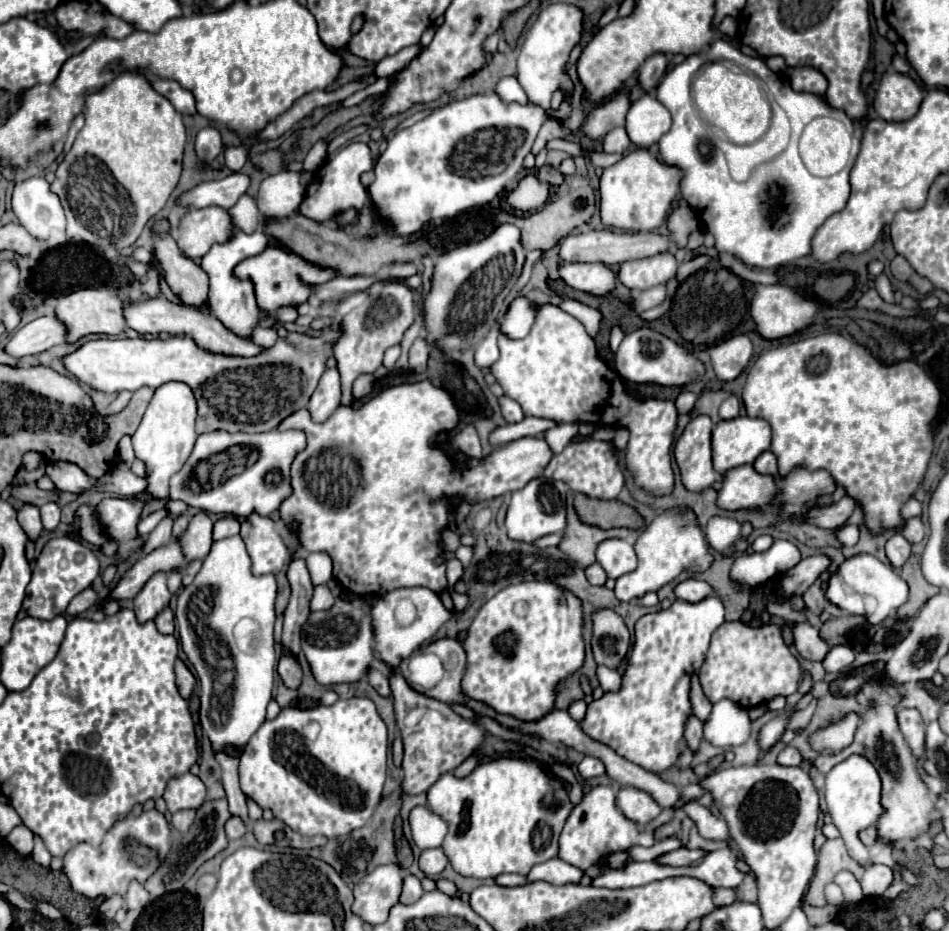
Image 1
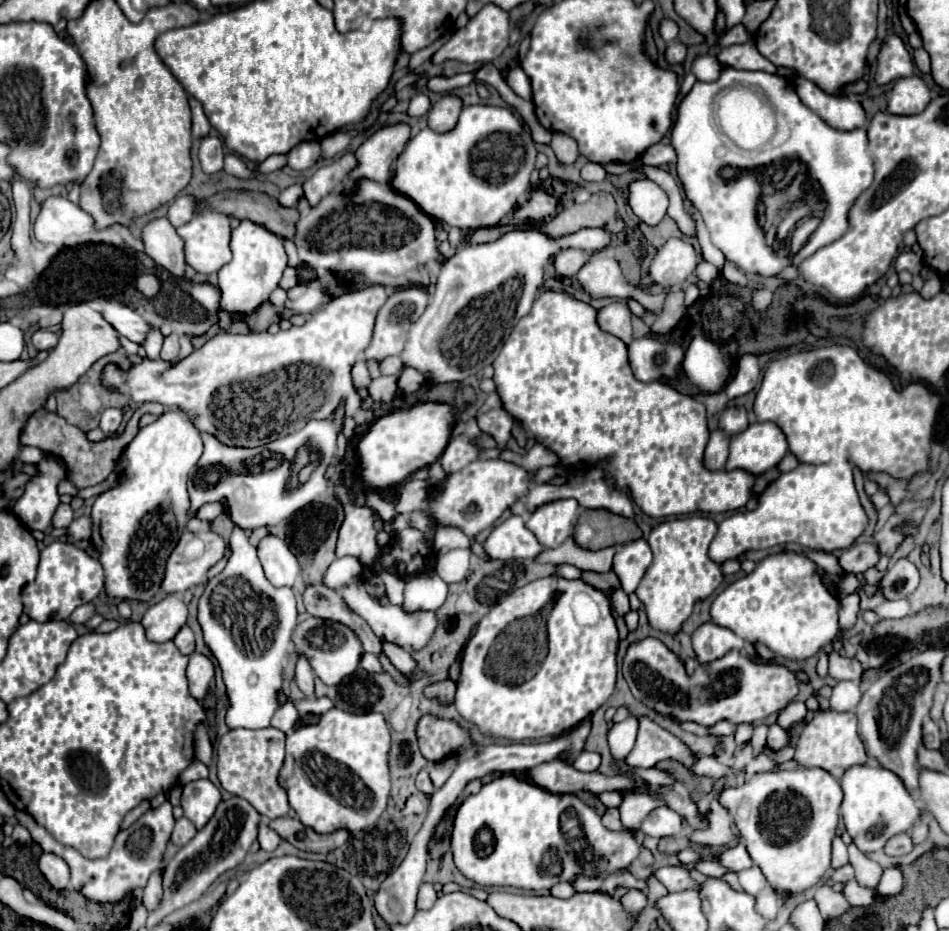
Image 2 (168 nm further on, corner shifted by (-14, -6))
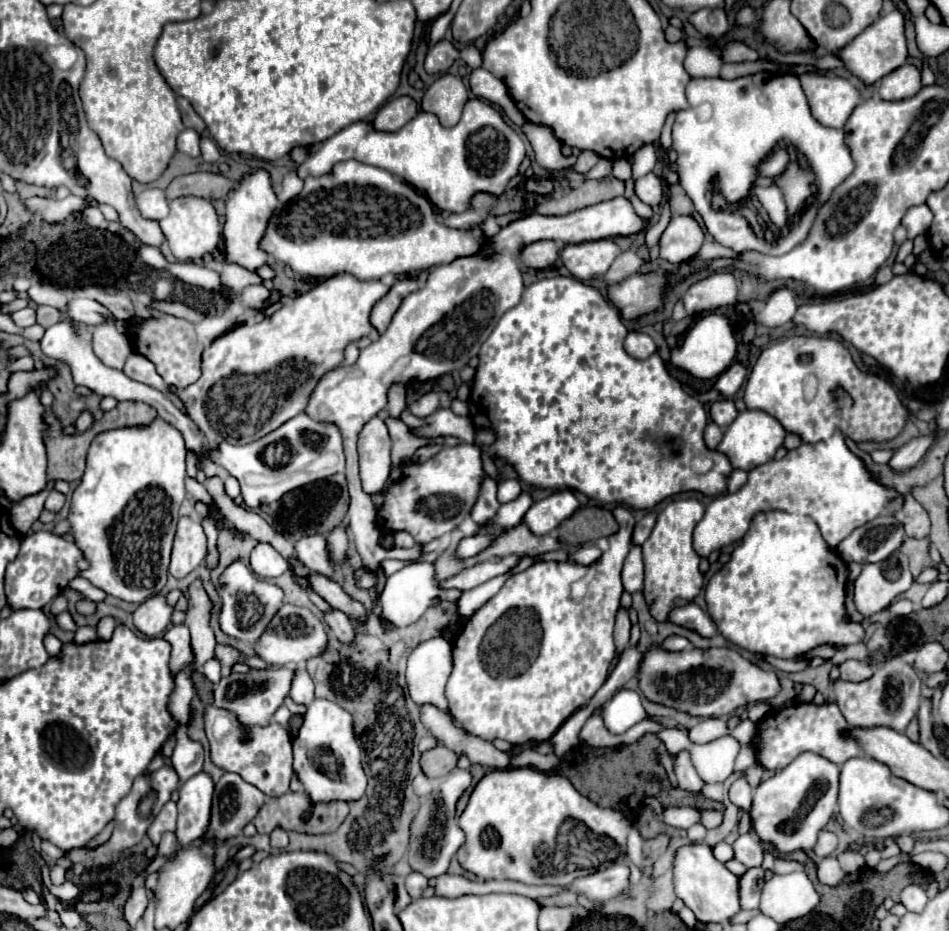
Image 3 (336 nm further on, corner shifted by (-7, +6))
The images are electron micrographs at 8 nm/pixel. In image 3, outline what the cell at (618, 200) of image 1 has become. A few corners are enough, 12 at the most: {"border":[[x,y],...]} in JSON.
{"border":[[655,173],[635,181],[641,201],[659,205],[663,185]]}

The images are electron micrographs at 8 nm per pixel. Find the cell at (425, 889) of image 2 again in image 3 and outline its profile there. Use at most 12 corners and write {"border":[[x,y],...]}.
{"border":[[409,873],[405,887],[413,899],[419,899],[429,881],[421,873]]}

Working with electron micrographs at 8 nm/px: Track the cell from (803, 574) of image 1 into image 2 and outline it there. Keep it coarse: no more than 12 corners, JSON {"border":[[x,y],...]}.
{"border":[[860,543],[840,555],[844,575],[878,563],[876,545]]}

